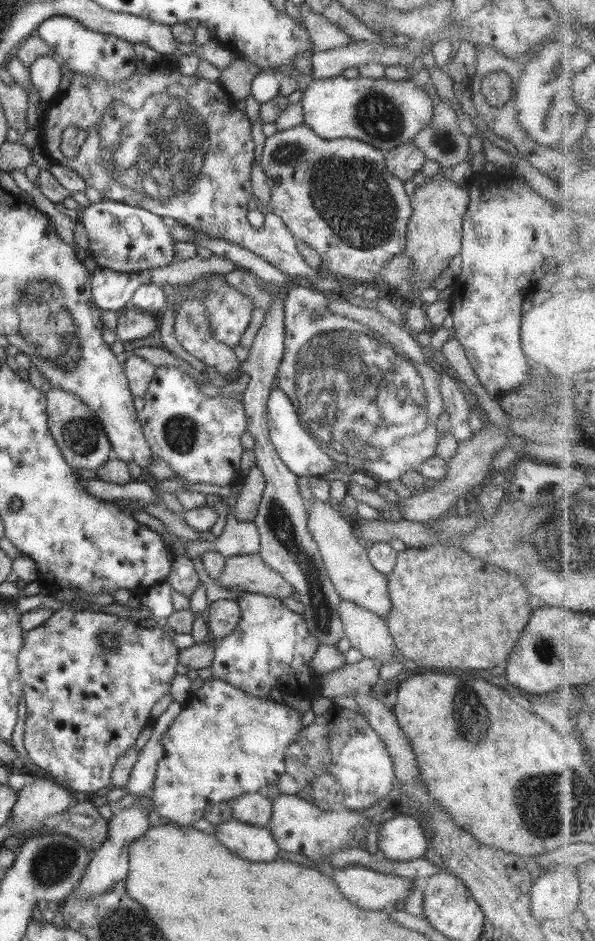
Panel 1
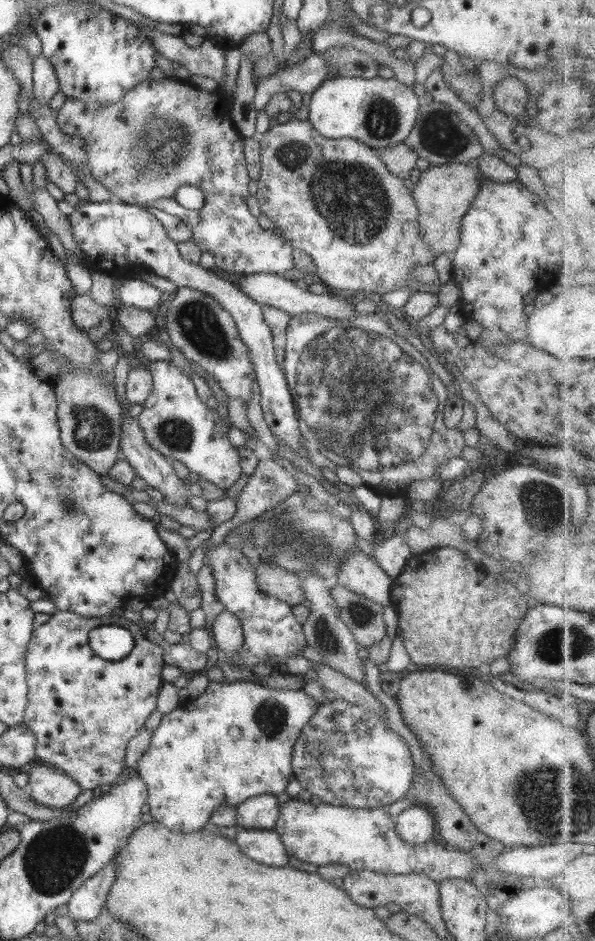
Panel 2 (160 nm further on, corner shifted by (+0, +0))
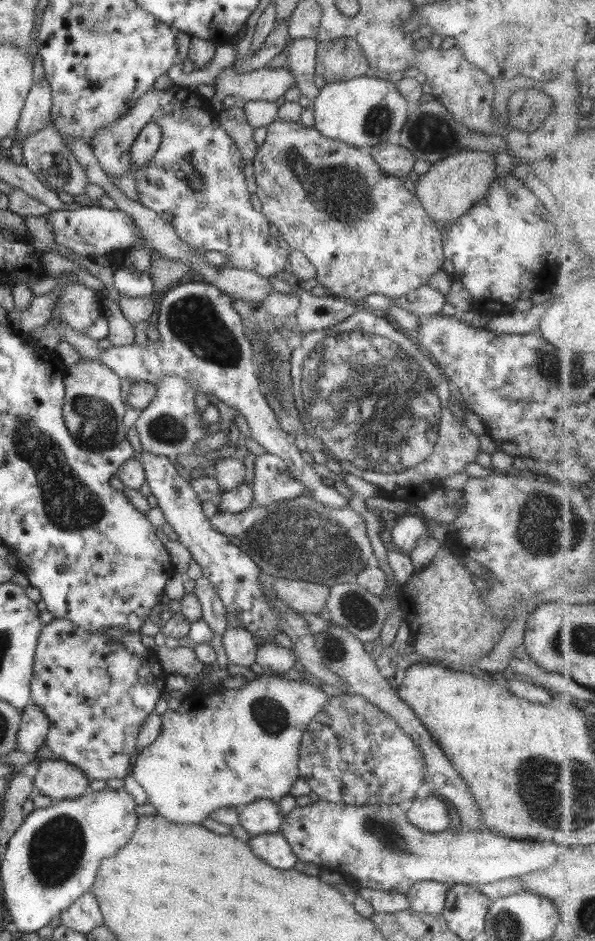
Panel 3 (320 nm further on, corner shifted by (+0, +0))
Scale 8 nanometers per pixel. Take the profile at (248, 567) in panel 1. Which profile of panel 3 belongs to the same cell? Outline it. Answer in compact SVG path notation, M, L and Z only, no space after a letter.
M275 578L272 581L275 594L285 601L285 604L295 613L300 615L324 615L329 596L329 588L323 585L304 583L297 580Z

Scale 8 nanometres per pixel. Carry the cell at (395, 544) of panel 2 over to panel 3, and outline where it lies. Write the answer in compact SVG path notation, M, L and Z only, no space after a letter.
M404 514L391 528L391 541L399 554L408 555L415 548L417 540L429 535L430 524L421 522L417 516Z

